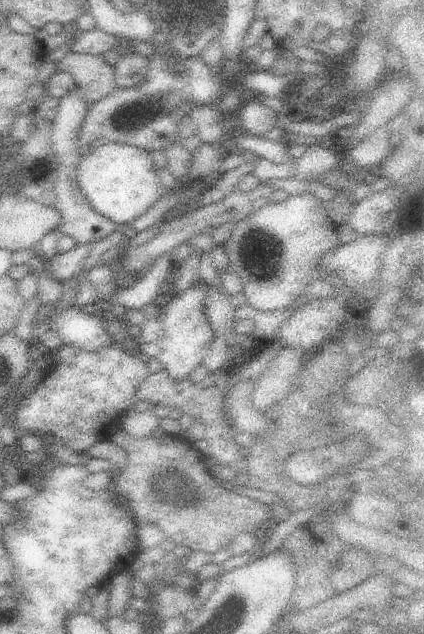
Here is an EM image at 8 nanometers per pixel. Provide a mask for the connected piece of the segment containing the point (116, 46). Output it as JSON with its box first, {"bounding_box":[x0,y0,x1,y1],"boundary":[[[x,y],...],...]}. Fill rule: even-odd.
{"bounding_box":[71,27,136,58],"boundary":[[[97,27],[94,30],[78,31],[78,36],[71,40],[72,51],[90,55],[102,55],[104,52],[120,50],[121,58],[130,52],[136,52],[135,43],[129,39],[118,38],[117,35],[106,33]]]}

